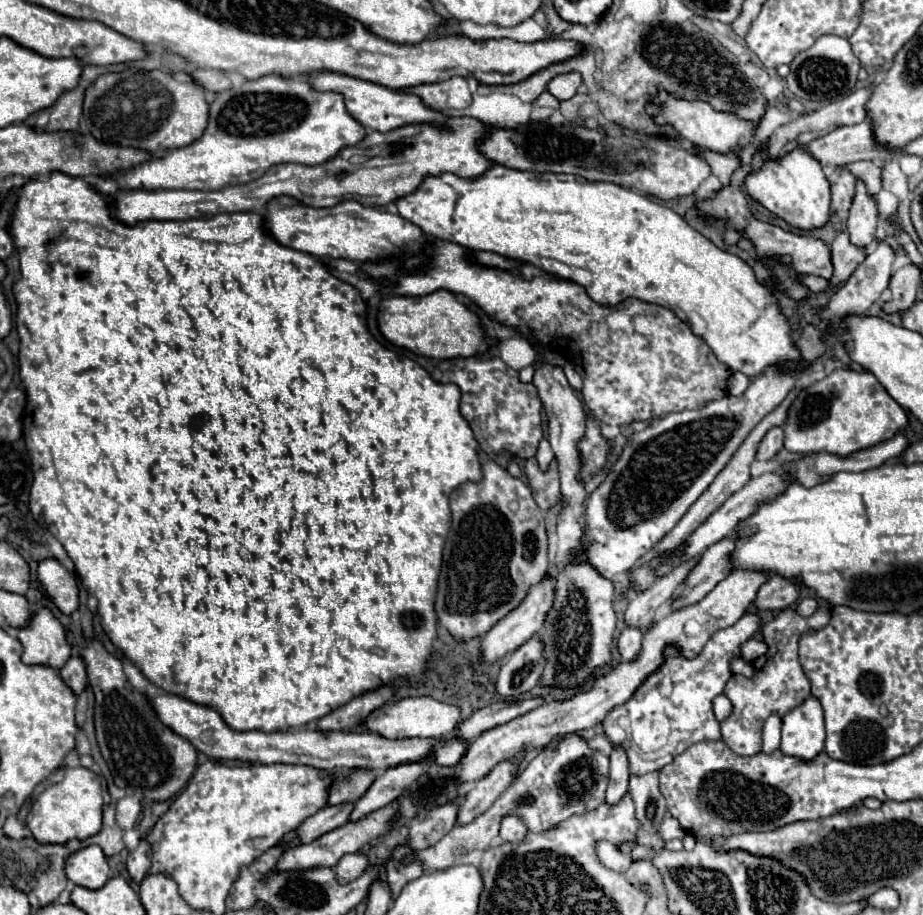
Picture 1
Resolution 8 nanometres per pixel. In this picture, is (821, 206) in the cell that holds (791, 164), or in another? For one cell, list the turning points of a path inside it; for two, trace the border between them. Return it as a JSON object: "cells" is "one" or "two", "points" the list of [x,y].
{"cells":"one","points":[[826,195]]}

